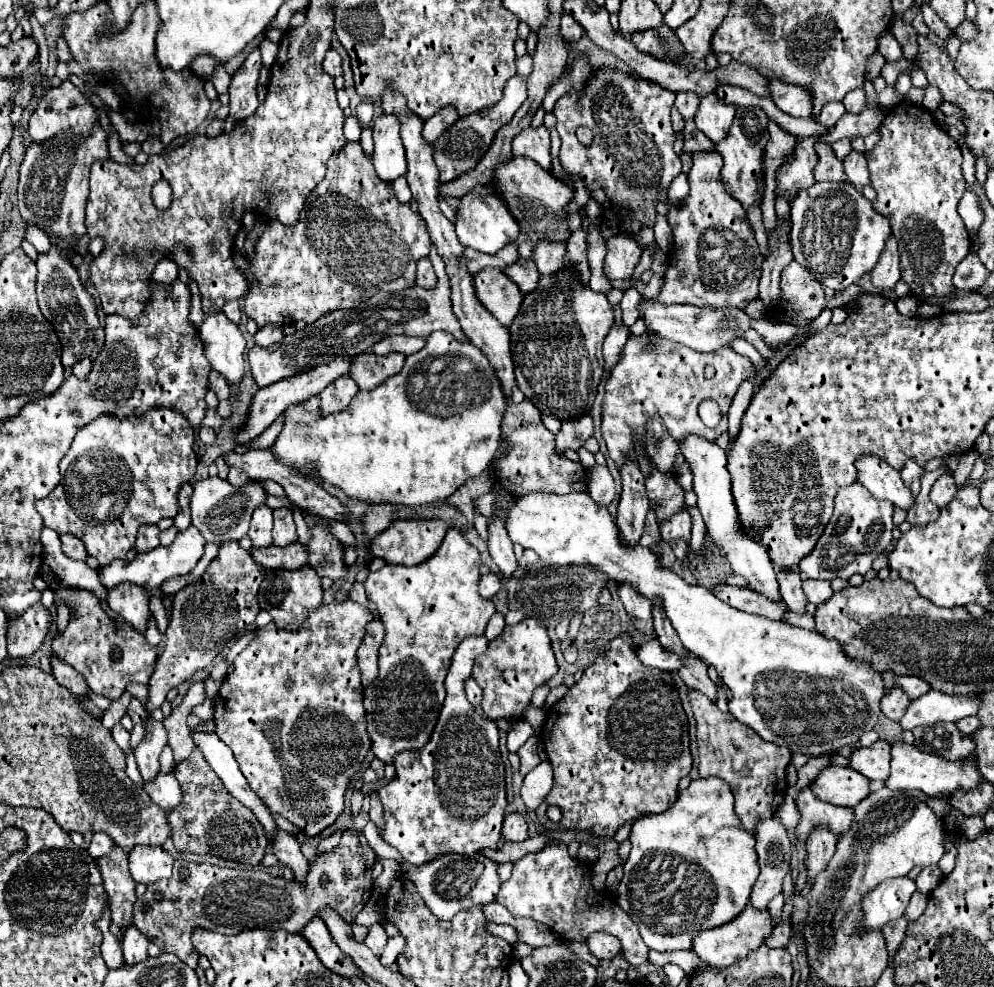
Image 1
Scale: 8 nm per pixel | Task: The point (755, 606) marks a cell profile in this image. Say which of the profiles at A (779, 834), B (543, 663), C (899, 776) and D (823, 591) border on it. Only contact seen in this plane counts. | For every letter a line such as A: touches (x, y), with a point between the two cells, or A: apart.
A: apart
B: apart
C: apart
D: apart

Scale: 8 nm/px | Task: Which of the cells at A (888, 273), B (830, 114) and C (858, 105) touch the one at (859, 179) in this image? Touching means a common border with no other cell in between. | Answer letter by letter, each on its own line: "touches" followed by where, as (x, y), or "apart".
A: apart
B: apart
C: apart

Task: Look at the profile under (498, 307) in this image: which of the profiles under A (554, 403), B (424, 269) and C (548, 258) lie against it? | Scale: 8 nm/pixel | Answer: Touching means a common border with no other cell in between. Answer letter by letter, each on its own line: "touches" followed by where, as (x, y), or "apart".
A: touches (518, 310)
B: apart
C: apart

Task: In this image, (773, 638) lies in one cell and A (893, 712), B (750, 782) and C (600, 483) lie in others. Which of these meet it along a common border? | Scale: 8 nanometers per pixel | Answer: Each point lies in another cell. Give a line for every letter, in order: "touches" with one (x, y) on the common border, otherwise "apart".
A: touches (880, 701)
B: touches (759, 734)
C: touches (594, 500)

